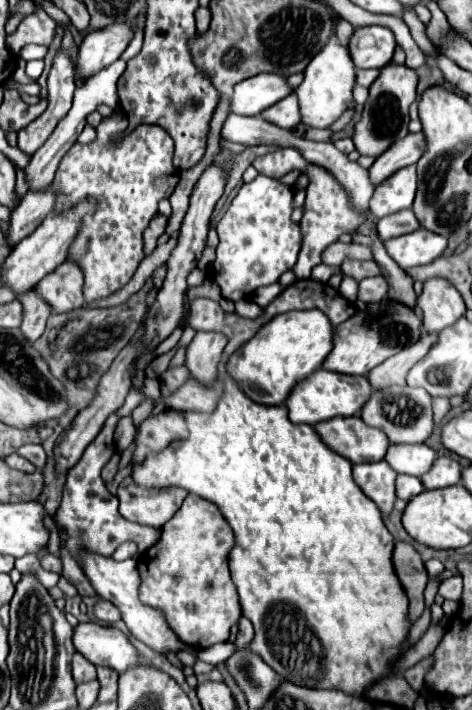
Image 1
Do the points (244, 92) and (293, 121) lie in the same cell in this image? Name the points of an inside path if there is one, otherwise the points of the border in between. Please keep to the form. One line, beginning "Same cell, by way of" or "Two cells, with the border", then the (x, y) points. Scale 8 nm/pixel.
Two cells, with the border (262, 114), (264, 110), (271, 108), (274, 104), (277, 104), (280, 100), (294, 92)

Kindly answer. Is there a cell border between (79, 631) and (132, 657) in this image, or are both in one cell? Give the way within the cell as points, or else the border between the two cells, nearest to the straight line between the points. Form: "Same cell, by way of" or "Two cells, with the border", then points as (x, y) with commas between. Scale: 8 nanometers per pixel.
Same cell, by way of (87, 640)

